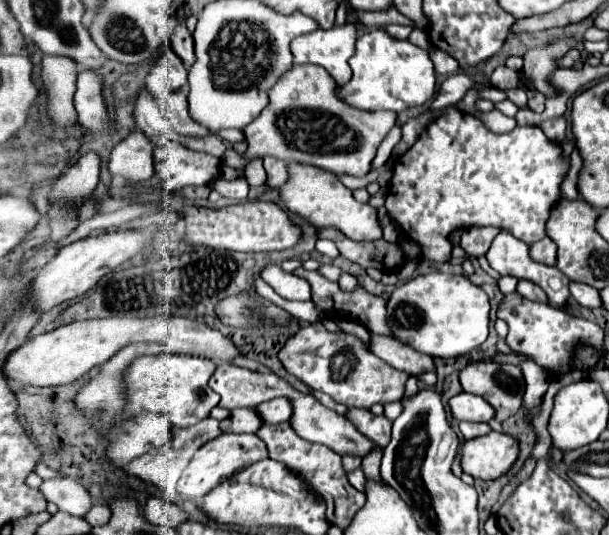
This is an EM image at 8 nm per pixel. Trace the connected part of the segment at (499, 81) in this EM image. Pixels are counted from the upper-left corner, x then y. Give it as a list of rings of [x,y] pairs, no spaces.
[[[501,65],[501,67],[497,67],[493,71],[491,81],[493,81],[493,87],[495,89],[511,89],[511,87],[515,87],[519,83],[519,75],[513,69]]]

